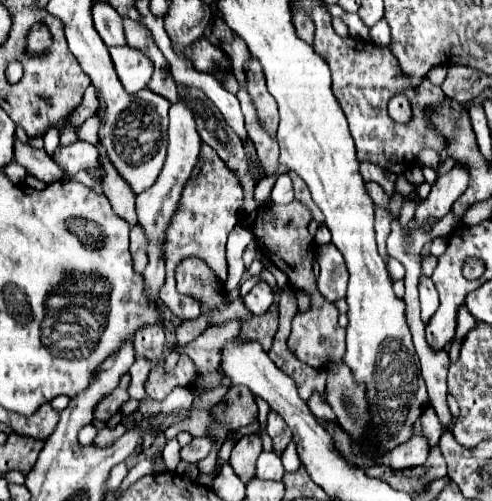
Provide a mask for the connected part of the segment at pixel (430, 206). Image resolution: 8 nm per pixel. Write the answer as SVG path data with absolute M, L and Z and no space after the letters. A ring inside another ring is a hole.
M461 164L453 166L447 174L439 176L437 182L431 186L429 198L425 202L419 202L417 206L415 212L417 224L425 224L429 216L443 218L451 210L453 202L465 192L467 180L469 180L469 170Z

